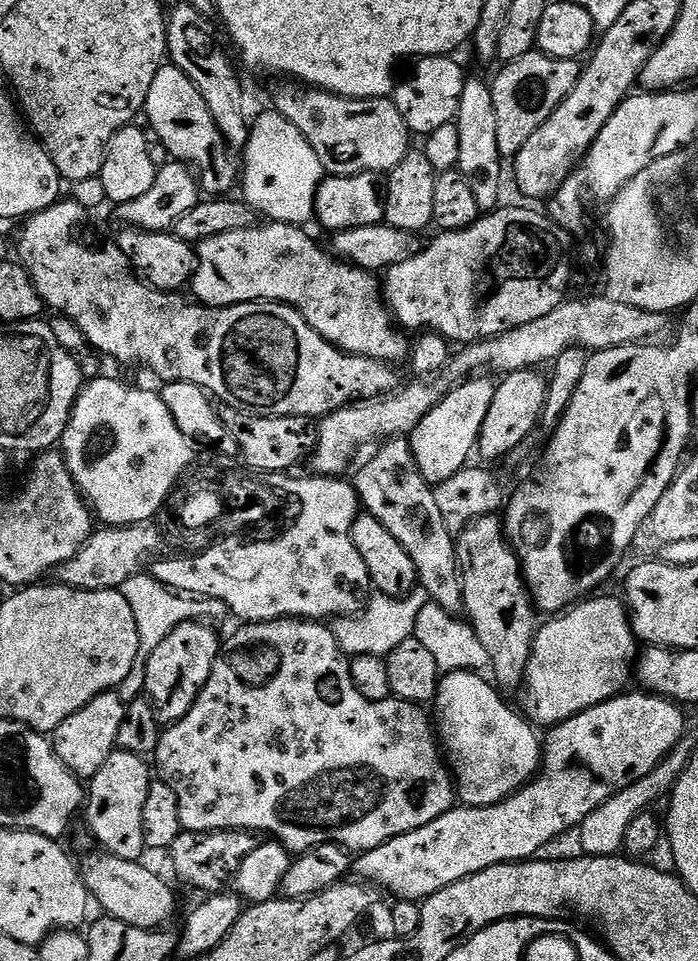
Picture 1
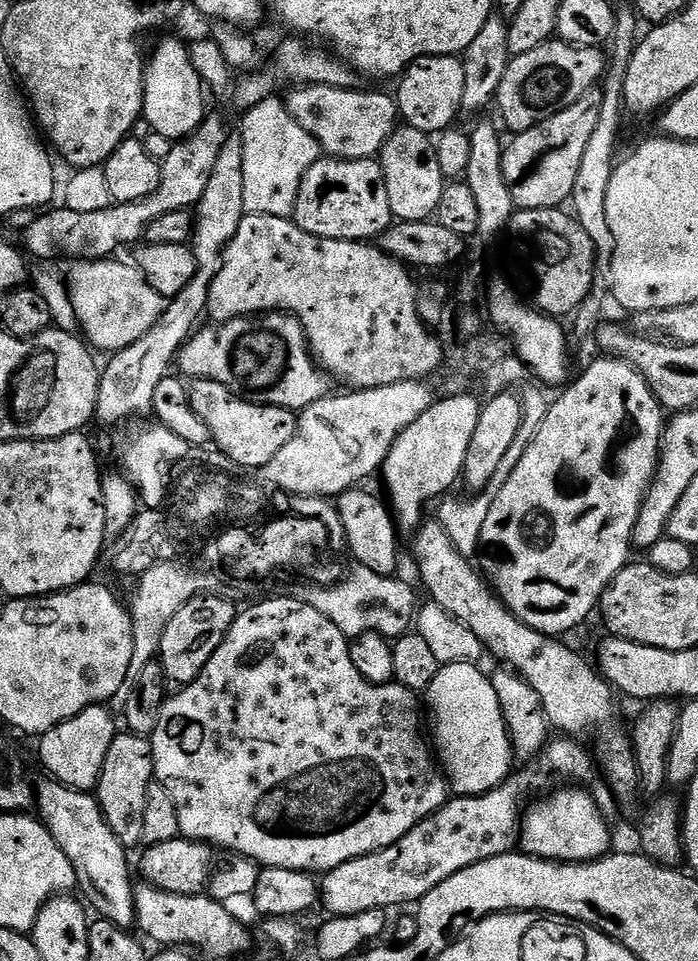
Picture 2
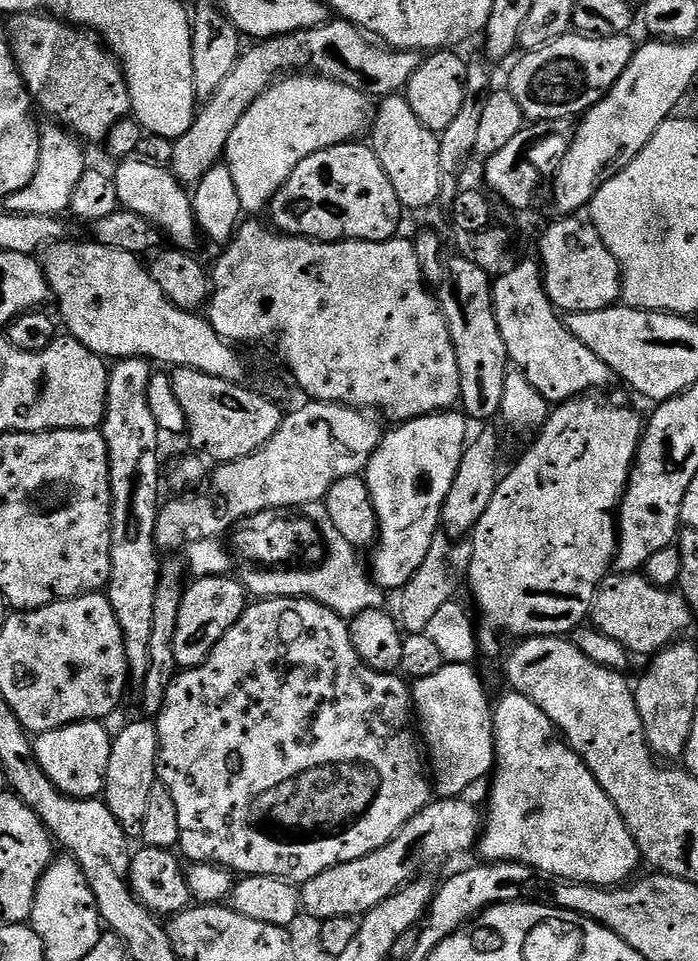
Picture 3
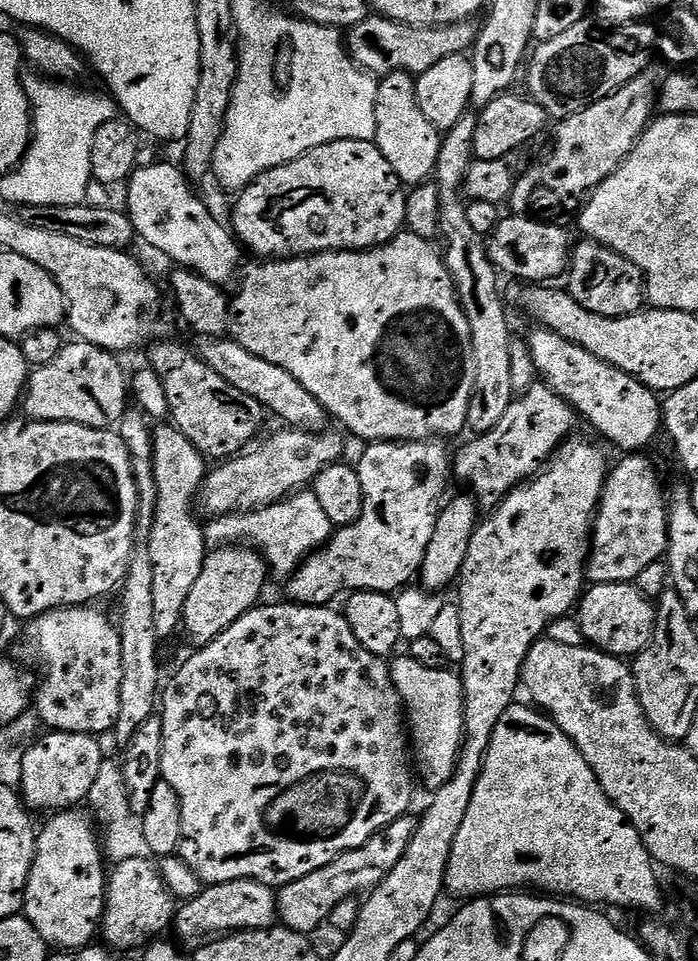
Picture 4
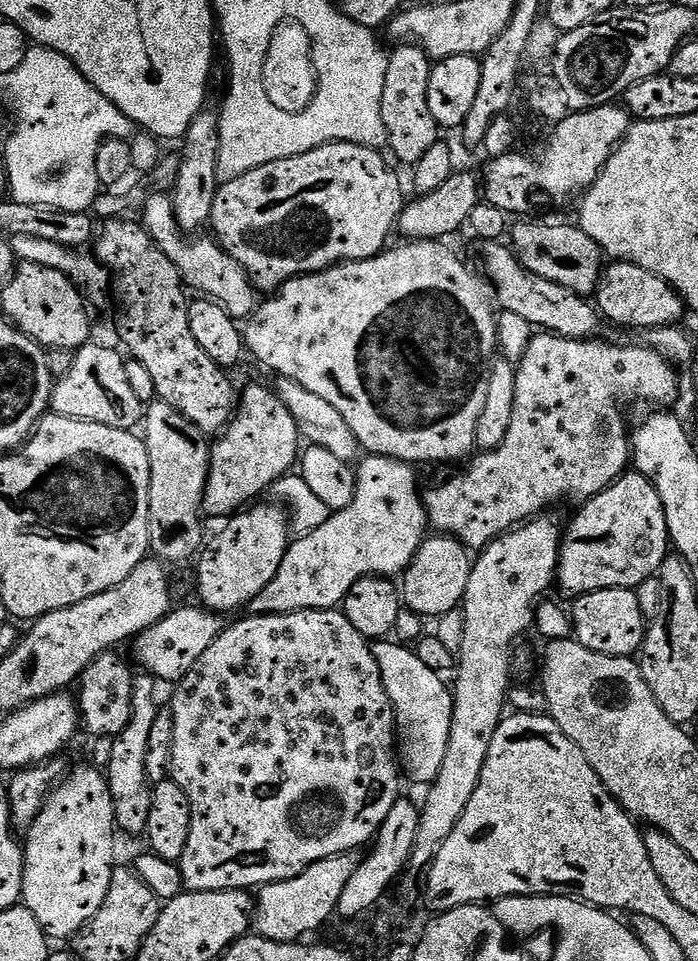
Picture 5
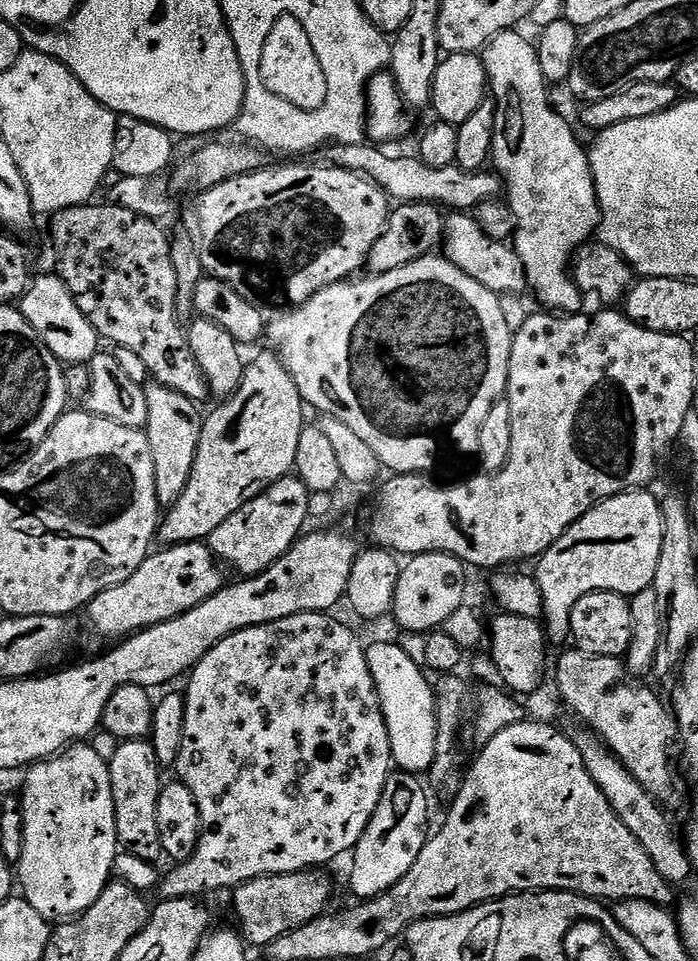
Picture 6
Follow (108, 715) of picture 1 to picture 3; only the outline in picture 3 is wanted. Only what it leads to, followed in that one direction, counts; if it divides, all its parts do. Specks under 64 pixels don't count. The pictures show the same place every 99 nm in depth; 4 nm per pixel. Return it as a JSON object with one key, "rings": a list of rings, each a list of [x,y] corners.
{"rings":[[[83,720],[58,730],[39,733],[32,749],[36,755],[36,764],[42,766],[46,778],[50,778],[50,782],[54,782],[62,794],[73,796],[75,800],[90,800],[103,793],[106,766],[110,766],[112,737],[106,734],[101,721]]]}

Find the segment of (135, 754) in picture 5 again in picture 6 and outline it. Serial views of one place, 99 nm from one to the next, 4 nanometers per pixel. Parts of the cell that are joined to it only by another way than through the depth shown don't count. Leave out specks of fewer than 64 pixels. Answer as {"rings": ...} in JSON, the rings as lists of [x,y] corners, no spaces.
{"rings":[[[151,739],[120,742],[114,758],[108,761],[108,769],[114,794],[114,818],[119,847],[125,852],[138,854],[138,858],[159,861],[162,842],[158,838],[158,794],[162,787],[162,769],[154,754]]]}

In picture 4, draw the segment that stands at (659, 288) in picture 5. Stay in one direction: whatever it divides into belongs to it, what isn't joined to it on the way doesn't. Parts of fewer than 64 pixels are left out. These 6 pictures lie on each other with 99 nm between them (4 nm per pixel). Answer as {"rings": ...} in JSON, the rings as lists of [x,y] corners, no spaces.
{"rings":[[[587,238],[581,239],[581,241],[580,245],[577,243],[571,249],[571,263],[566,273],[566,281],[568,280],[566,291],[572,295],[574,302],[578,302],[578,306],[590,310],[590,314],[598,314],[606,318],[636,315],[646,304],[646,277],[642,274],[642,270],[638,270],[638,266],[634,266],[634,262],[630,262],[625,256],[610,250],[604,244],[598,244]]]}

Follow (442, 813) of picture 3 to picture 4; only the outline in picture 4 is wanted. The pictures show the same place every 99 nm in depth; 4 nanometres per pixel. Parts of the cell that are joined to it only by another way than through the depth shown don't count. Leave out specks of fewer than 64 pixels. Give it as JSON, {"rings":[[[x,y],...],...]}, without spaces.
{"rings":[[[405,814],[397,818],[383,832],[376,832],[361,848],[344,852],[334,862],[314,870],[314,874],[306,874],[306,878],[298,878],[285,884],[276,892],[276,911],[281,925],[295,932],[312,934],[319,924],[328,924],[328,916],[338,906],[338,902],[346,902],[361,894],[367,894],[398,866],[402,854],[406,854],[406,846],[410,846],[410,838],[416,833],[417,817]]]}

